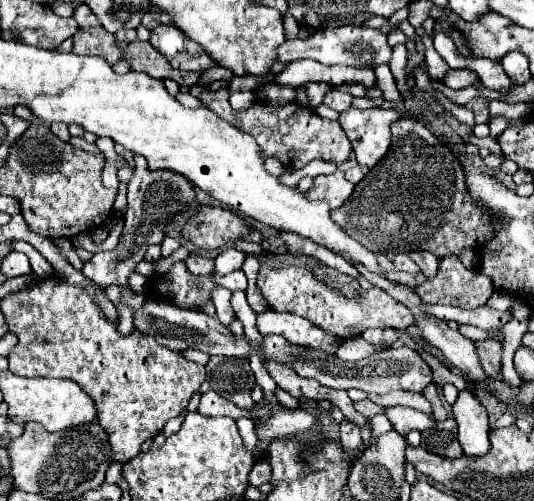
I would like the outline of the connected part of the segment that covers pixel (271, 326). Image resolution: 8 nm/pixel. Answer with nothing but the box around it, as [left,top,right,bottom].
[258,312,342,354]

